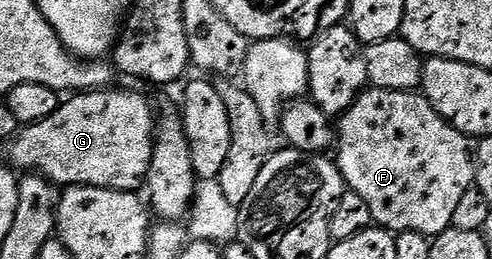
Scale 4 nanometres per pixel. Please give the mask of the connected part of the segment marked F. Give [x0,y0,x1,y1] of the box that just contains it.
[334,87,476,238]

